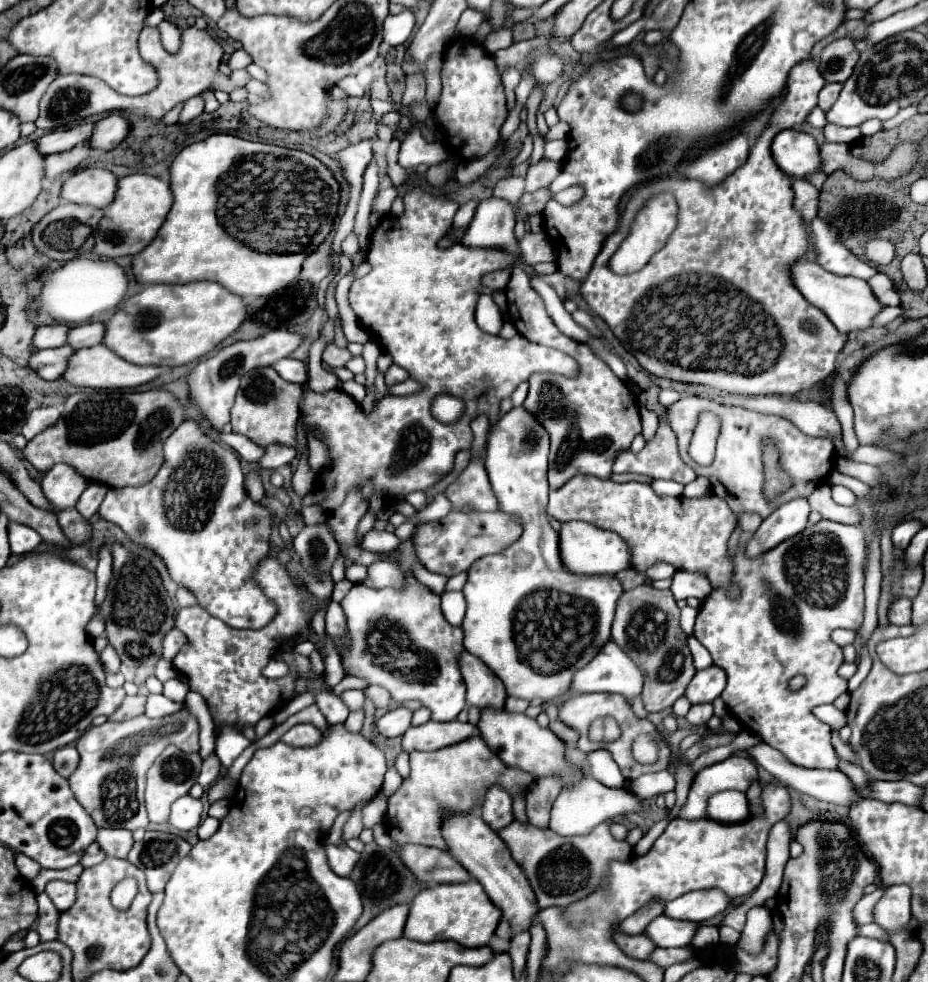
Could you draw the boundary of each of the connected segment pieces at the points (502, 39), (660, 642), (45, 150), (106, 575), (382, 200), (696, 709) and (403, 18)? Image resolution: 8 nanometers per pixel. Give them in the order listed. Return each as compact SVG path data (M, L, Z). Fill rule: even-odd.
M506 25L500 31L490 31L488 37L486 37L486 41L484 41L484 47L486 47L486 51L490 55L496 53L498 49L506 49L510 45L512 45L512 27L510 25Z
M642 585L626 591L616 607L616 617L612 625L612 641L622 647L622 651L638 665L644 675L642 701L646 711L662 711L670 707L686 689L696 669L688 649L686 633L678 625L680 609L670 591L654 589L652 585Z
M88 123L88 125L78 125L78 127L66 129L66 131L50 131L50 133L36 139L36 149L42 155L68 151L68 149L84 143L90 137L92 129L94 129L94 125Z
M108 555L108 557L100 557L100 561L98 561L98 569L96 569L96 579L98 579L96 607L98 607L98 605L104 601L108 583L110 583L110 579L112 579L112 555Z
M396 188L394 190L382 189L377 194L373 208L381 214L387 214L390 212L394 199L398 196L399 191Z
M692 705L686 719L692 723L692 725L706 725L706 721L712 717L712 705Z
M404 9L398 15L388 15L383 23L383 41L388 47L394 47L405 43L410 39L410 33L414 29L414 13L410 9Z

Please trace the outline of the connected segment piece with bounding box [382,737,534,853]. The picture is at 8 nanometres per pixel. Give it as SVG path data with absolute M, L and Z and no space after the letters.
M480 737L462 741L460 745L444 747L438 751L413 751L409 754L410 773L390 799L388 811L382 825L394 843L394 851L402 845L430 845L438 849L448 849L442 837L442 821L446 815L466 815L476 813L474 797L484 803L486 791L492 785L504 787L512 797L520 795L520 789L526 789L534 779L530 773L504 765Z

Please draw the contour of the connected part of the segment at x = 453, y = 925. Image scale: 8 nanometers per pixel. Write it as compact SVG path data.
M476 879L460 885L432 885L420 891L410 903L404 937L424 943L434 939L452 939L464 947L484 947L488 945L500 917L500 909L492 905Z

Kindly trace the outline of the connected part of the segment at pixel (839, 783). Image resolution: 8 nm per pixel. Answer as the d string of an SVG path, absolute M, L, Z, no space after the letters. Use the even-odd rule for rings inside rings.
M764 743L746 749L746 753L748 753L760 767L764 767L772 777L776 777L782 785L786 785L786 787L790 787L790 789L796 789L796 791L802 791L802 793L806 793L806 795L812 795L812 797L816 797L816 799L820 799L820 801L830 801L830 803L838 803L838 805L850 807L850 805L854 805L856 801L862 799L860 793L858 793L858 791L854 789L854 785L850 783L850 779L848 779L844 773L840 773L838 769L834 769L834 771L824 771L824 769L800 769L800 767L792 765L790 761L786 761L786 757L784 757L782 753L778 753L776 749L772 749L770 745L764 745Z

